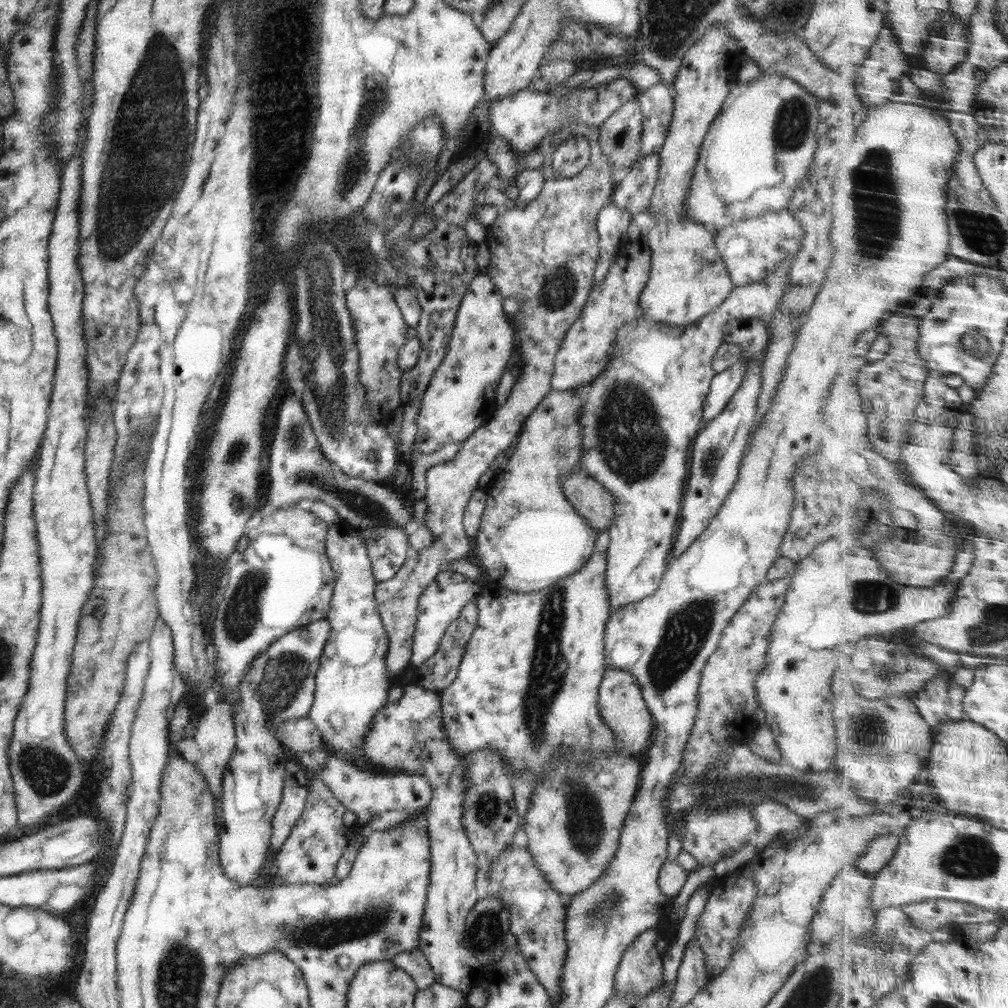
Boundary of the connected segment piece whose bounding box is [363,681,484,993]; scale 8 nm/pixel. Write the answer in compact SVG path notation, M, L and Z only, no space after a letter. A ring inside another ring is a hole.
M408 681L402 687L400 700L388 702L375 714L363 738L364 757L372 764L422 775L430 783L432 799L426 822L431 867L417 948L426 955L436 983L470 993L484 966L463 945L466 918L479 900L475 883L478 857L462 827L464 794L468 786L465 754L458 754L445 736L441 721L440 691L426 690L414 681Z

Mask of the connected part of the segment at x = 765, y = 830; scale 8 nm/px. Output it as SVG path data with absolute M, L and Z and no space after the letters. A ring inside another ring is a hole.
M764 803L755 807L754 821L758 823L758 827L754 836L750 836L750 843L756 848L756 853L766 850L780 835L792 832L806 821L786 806Z

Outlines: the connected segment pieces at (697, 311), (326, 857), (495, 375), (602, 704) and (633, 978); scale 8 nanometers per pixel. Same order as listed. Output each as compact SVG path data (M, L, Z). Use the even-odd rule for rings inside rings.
M720 26L707 33L704 39L694 43L684 55L681 67L678 69L677 79L673 82L676 97L673 117L667 130L667 135L659 150L660 164L657 183L649 204L653 212L655 223L648 231L647 241L651 250L651 271L647 285L640 293L640 309L652 320L666 324L666 326L696 325L700 318L710 314L724 303L732 292L731 278L726 265L718 254L714 233L710 232L699 222L683 219L684 203L690 192L693 171L698 160L700 147L703 145L705 134L712 128L712 123L722 109L732 85L729 80L734 76L734 66L730 59L734 52L741 49L737 46L733 36L727 32L725 26Z
M314 779L309 784L305 808L292 832L288 835L281 852L273 863L275 878L283 884L326 885L335 876L338 861L347 850L346 829L343 825L345 807L334 797L328 784Z
M489 278L473 280L458 308L444 361L438 366L432 381L423 394L423 401L416 419L418 433L413 444L413 448L419 453L433 453L447 444L466 441L466 438L469 438L474 430L490 420L495 413L497 409L495 405L496 389L504 371L507 370L506 365L510 360L512 350L514 350L515 337L515 327L504 313L503 308L501 292L495 288Z
M616 668L605 669L598 693L598 706L604 722L612 729L628 756L642 759L653 739L653 718L644 702L641 686L632 674Z
M655 929L641 932L625 950L614 977L613 996L631 992L642 998L663 984L663 956L657 949L659 935Z

